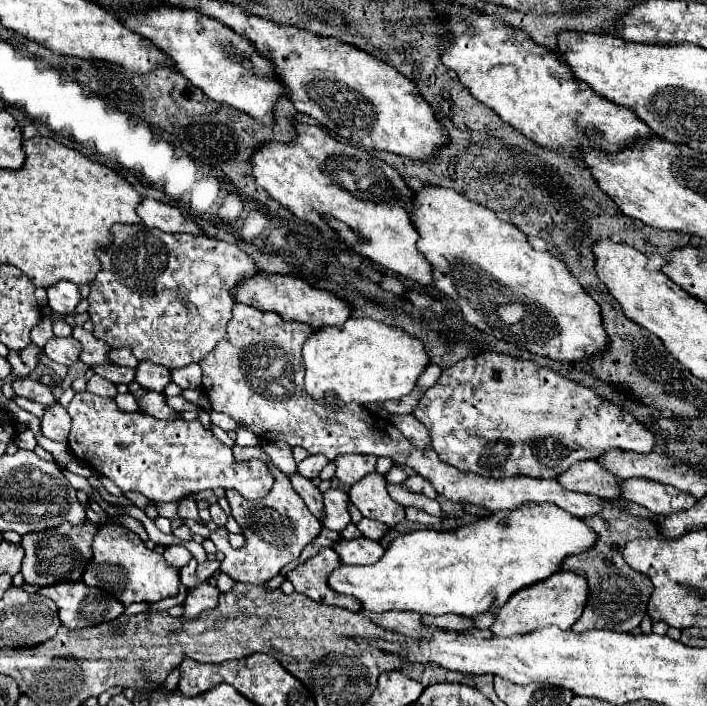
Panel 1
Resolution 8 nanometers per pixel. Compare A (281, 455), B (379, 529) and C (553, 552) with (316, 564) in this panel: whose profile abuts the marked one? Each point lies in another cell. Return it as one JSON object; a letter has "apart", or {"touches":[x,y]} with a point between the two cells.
{"A":"apart","B":"apart","C":{"touches":[342,593]}}

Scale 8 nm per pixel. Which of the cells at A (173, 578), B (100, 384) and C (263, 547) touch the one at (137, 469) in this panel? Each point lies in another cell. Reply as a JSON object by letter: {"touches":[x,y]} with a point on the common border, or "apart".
{"A":"apart","B":{"touches":[98,394]},"C":{"touches":[248,460]}}

